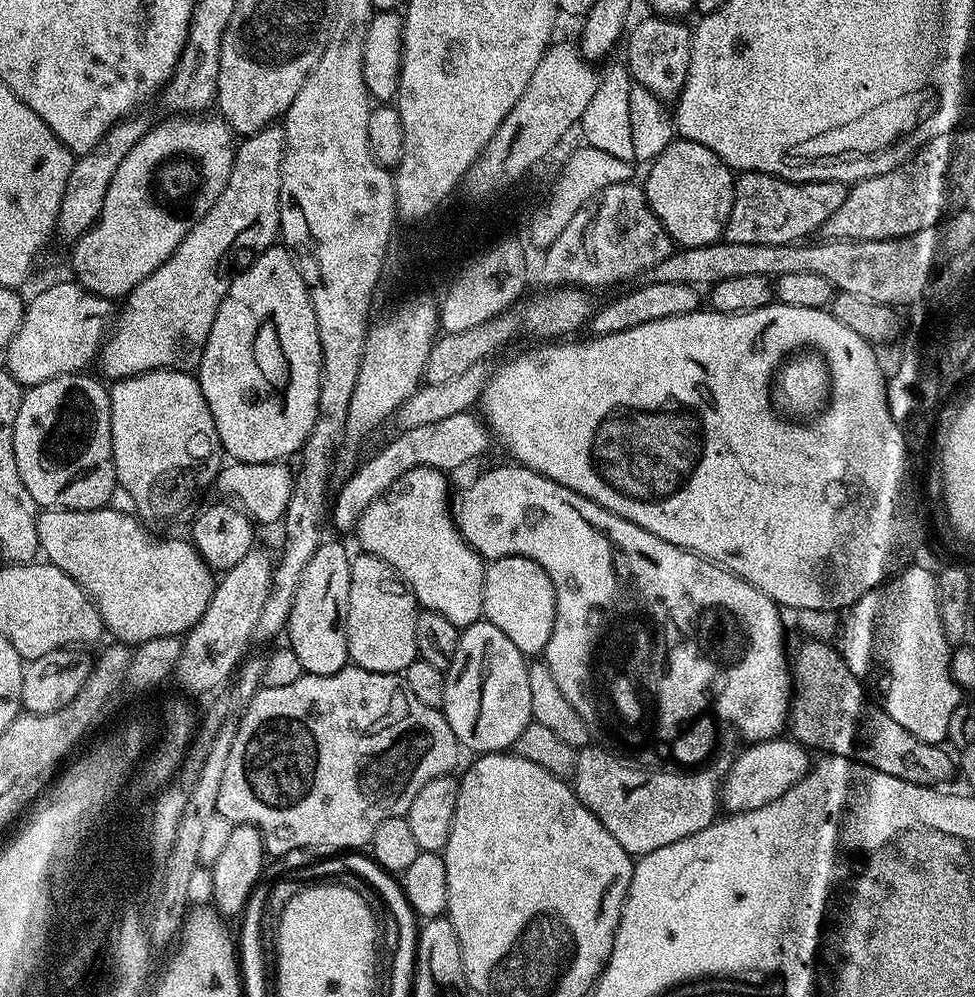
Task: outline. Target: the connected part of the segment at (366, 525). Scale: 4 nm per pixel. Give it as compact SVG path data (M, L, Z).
M415 468L402 474L402 478L398 478L398 482L394 482L385 495L366 506L354 529L354 536L367 555L382 558L382 562L386 562L400 575L401 580L415 594L416 603L421 609L442 614L450 618L456 628L463 630L481 619L484 611L482 590L486 564L464 541L464 536L456 527L450 496L448 500L448 480L449 477L437 468Z

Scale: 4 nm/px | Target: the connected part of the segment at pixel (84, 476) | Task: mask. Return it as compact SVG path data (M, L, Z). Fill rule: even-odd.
M69 374L67 376L59 376L58 378L50 378L50 382L31 385L20 397L20 405L16 411L14 430L12 431L14 462L18 466L18 478L22 478L22 486L26 486L26 490L30 490L30 498L34 498L36 505L44 510L49 508L65 508L75 512L85 512L86 510L102 508L111 501L108 499L111 498L112 491L117 491L118 488L116 483L116 467L112 457L112 419L110 418L110 402L112 398L107 387L103 388L94 377L84 375L88 374Z

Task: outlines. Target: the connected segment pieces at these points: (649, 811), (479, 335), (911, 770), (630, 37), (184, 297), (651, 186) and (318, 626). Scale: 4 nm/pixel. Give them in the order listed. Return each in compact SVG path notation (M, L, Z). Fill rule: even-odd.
M585 746L577 751L576 773L572 776L570 783L572 787L576 789L576 796L582 802L582 806L586 806L586 810L590 810L590 814L594 814L598 818L598 822L602 822L602 826L606 826L606 830L610 830L610 834L614 834L614 838L618 838L622 850L626 850L629 856L639 858L646 854L650 854L654 850L662 850L662 846L670 846L670 842L678 842L682 838L690 838L690 834L698 834L698 830L706 830L706 826L716 823L718 819L716 808L718 812L718 797L720 794L720 785L724 783L724 775L716 775L715 773L703 775L699 771L697 776L693 776L692 774L692 779L687 781L683 780L683 777L632 774L631 763L624 762L623 764L623 762L619 760L619 758L621 759L619 755L613 754L603 747L592 747L593 746Z
M552 286L544 291L548 292L540 292L537 296L529 295L521 299L507 312L490 318L490 322L482 326L441 335L430 350L430 358L424 367L424 380L429 384L450 382L450 378L458 378L458 374L466 374L470 366L485 363L489 359L487 356L494 355L503 344L518 339L523 332L529 332L532 336L548 336L544 338L568 338L571 337L568 336L571 332L578 331L583 324L585 327L591 321L594 311L591 291L571 286Z
M805 639L804 645L793 655L790 660L790 703L788 706L787 731L791 739L797 740L809 750L829 756L841 756L847 760L857 760L859 764L864 764L874 770L882 770L882 774L894 774L894 778L902 778L906 782L915 784L926 784L929 786L944 786L948 779L958 768L957 761L953 753L947 747L922 742L910 734L890 714L886 714L884 709L871 695L864 693L861 677L855 676L846 666L846 662L840 657L839 647L823 640Z
M648 14L648 17L636 29L634 28L626 36L626 65L631 72L632 80L637 85L645 87L661 102L675 101L684 89L686 74L690 70L693 29L687 28L679 19L655 14Z
M283 127L263 128L237 143L230 182L226 182L226 190L222 190L218 202L214 202L194 230L182 238L178 250L174 250L174 254L150 274L150 278L142 278L142 282L123 297L121 304L124 305L121 308L119 305L118 315L98 353L98 365L109 376L109 381L157 370L191 373L199 369L202 350L210 338L210 326L214 326L214 314L218 314L218 306L222 306L222 298L226 298L226 290L230 290L232 277L249 268L257 256L277 243L280 236L280 171L283 161Z
M676 138L647 165L646 169L648 169L648 177L642 180L644 197L648 199L652 213L662 222L673 245L681 249L697 248L717 243L723 237L724 227L730 218L730 210L734 202L736 182L733 169L725 166L722 158L714 154L714 150L706 150L706 146L698 142Z
M322 542L314 550L314 558L306 562L306 570L298 582L286 625L286 644L298 654L298 662L302 662L309 676L338 674L349 663L344 623L350 602L351 565L352 556L342 545Z

